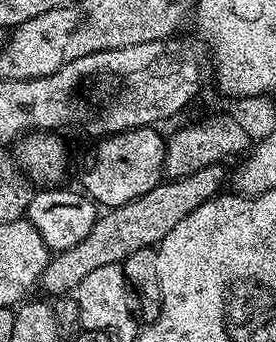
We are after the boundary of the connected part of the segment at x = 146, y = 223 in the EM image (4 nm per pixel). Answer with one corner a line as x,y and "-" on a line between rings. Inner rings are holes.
222,165
206,166
184,178
164,180
153,188
153,192
145,192
145,196
137,196
137,200
129,200
129,204
104,209
98,220
93,224
89,236
85,236
85,240
73,244
73,248
68,250
52,253
45,272
39,278
41,290
51,294
47,296
70,295
81,284
81,280
85,280
85,276
89,276
89,272
94,272
96,268
105,268
105,264
113,264
114,262
122,264
124,260
133,256
133,252
139,251
140,248
146,246
158,247
159,242
165,240
165,236
169,236
169,232
173,232
174,226
181,220
185,220
185,216
189,216
189,212
193,212
193,208
205,204
224,189
223,169

